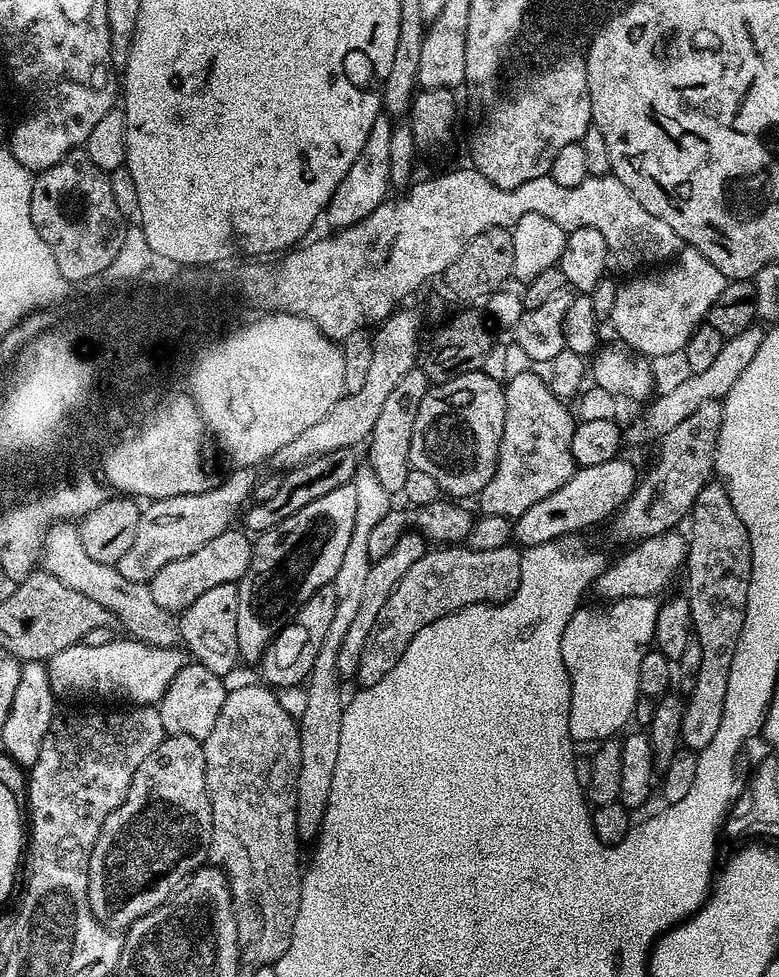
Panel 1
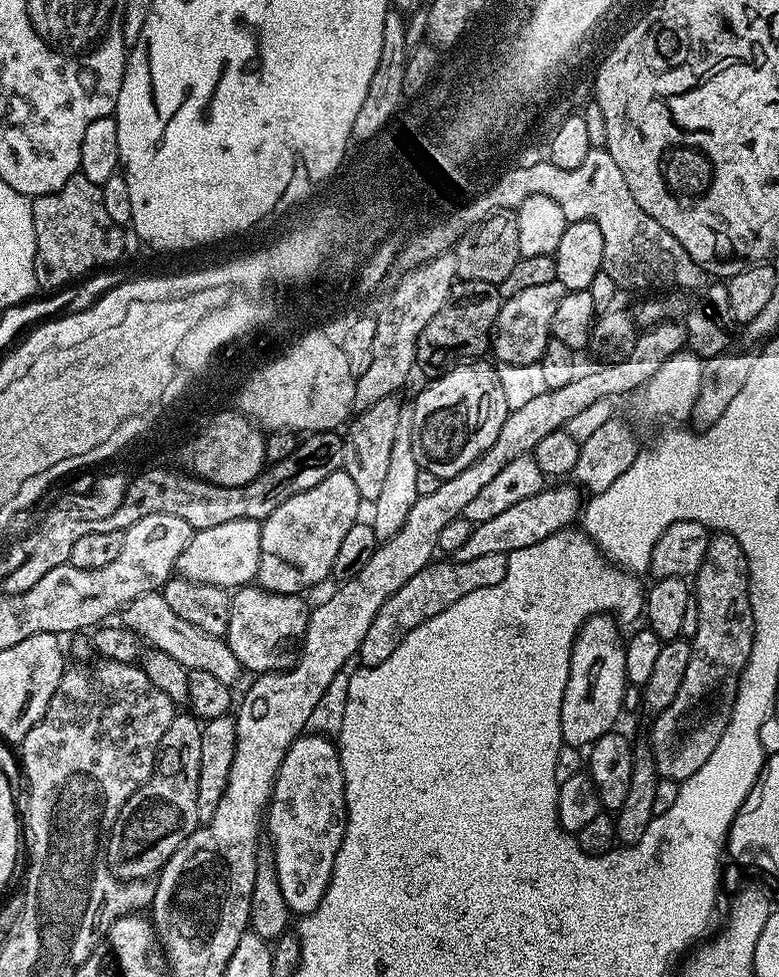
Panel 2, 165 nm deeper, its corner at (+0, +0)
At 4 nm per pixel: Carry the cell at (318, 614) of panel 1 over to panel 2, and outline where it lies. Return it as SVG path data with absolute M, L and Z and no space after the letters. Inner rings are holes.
M245 586L237 588L231 593L230 622L228 623L227 642L230 650L234 650L234 658L238 658L241 669L245 673L263 674L292 667L294 653L304 638L304 631L308 625L309 605L304 605L299 595L283 596L268 592L259 586Z

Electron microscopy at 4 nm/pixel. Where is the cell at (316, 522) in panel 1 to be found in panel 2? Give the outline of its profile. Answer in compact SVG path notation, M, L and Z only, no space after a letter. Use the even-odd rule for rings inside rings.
M338 471L330 474L318 486L311 490L302 490L294 498L286 498L274 514L270 514L260 525L262 546L255 583L274 594L294 596L304 594L307 588L326 581L332 575L334 557L338 555L338 546L346 538L350 526L361 519L362 501L358 486L350 474Z

